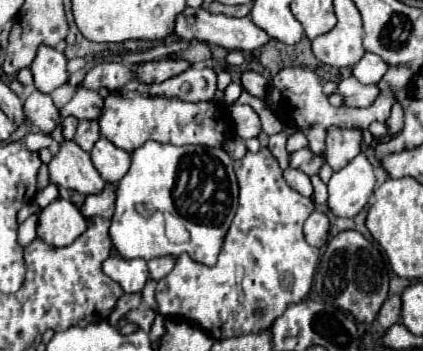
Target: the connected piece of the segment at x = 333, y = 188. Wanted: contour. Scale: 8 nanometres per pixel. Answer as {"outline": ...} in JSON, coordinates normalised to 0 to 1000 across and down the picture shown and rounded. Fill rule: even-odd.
{"outline":[[[851,436],[818,476],[785,493],[775,516],[780,601],[799,618],[837,618],[870,578],[884,521],[884,481]]]}

